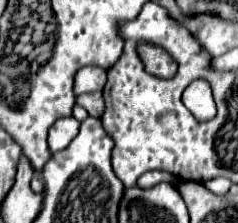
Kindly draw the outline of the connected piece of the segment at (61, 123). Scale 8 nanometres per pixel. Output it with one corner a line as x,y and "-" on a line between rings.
61,118
49,130
49,148
51,152
59,152
61,148
69,146
73,140
73,132
79,130
79,122
75,118

